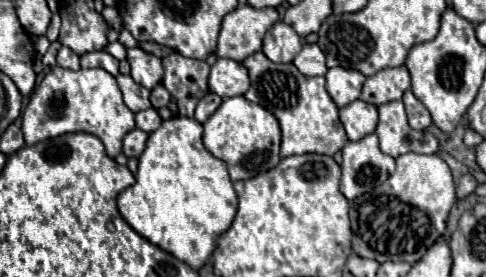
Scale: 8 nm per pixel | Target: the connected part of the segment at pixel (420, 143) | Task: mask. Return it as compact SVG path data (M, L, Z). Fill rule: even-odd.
M402 100L378 106L378 126L376 136L380 140L380 150L392 158L406 152L416 154L436 154L440 150L438 140L430 132L420 132L410 128L404 112Z

